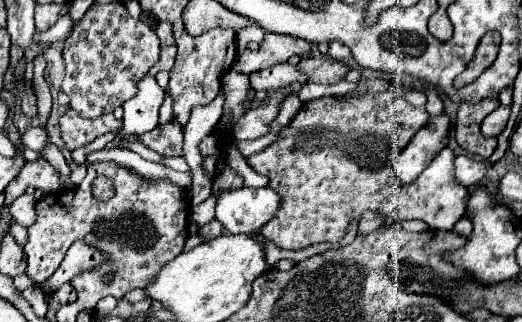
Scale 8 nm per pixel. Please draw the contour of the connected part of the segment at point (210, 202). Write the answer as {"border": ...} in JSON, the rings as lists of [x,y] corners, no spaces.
{"border":[[[211,194],[203,204],[197,204],[197,206],[191,208],[191,218],[199,226],[203,226],[203,224],[207,224],[209,220],[215,218],[215,196],[219,196],[219,194]]]}

